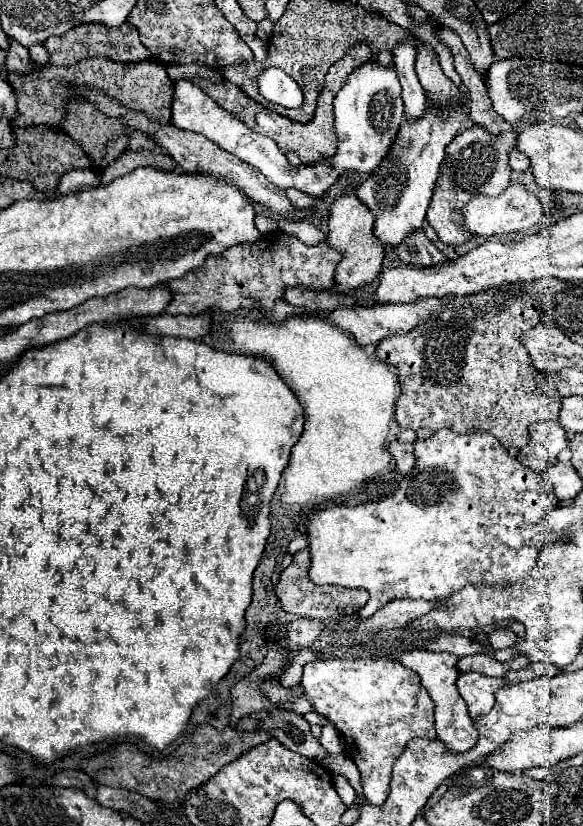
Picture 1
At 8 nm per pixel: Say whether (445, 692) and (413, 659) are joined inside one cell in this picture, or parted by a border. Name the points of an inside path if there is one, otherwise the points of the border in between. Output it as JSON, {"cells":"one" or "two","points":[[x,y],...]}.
{"cells":"one","points":[[429,675]]}

